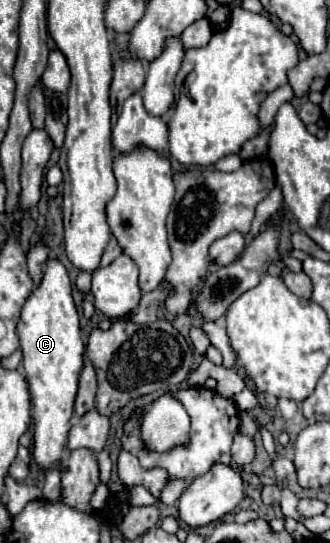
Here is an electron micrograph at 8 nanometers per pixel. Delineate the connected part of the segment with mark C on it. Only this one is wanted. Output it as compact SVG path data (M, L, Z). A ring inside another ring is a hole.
M48 261L42 285L26 299L16 335L22 347L22 367L34 401L34 461L42 467L54 467L66 453L66 435L70 431L78 375L84 365L84 343L80 337L78 313L72 299L72 285L66 267L60 261Z

